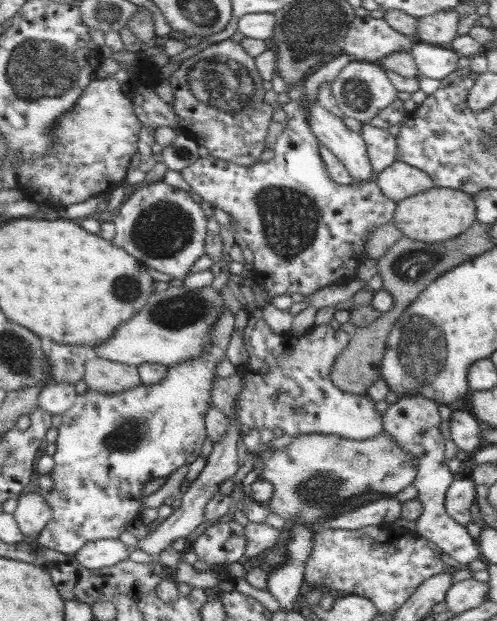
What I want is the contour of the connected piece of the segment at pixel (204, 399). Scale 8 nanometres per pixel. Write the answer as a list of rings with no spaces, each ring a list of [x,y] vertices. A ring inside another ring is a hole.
[[[227,307],[221,311],[217,323],[215,323],[214,331],[212,332],[212,345],[208,350],[208,353],[201,357],[193,359],[186,363],[179,363],[175,366],[168,368],[167,374],[162,381],[153,383],[151,385],[141,384],[136,387],[121,391],[120,393],[109,395],[101,394],[95,391],[86,391],[83,395],[78,396],[75,399],[71,408],[63,415],[61,415],[61,425],[58,427],[58,435],[55,441],[57,451],[52,455],[55,460],[55,467],[48,474],[53,480],[53,490],[48,492],[42,492],[43,499],[47,501],[47,505],[51,507],[51,519],[46,523],[46,526],[41,530],[39,537],[35,540],[35,543],[51,549],[53,551],[65,554],[75,555],[85,543],[91,543],[91,541],[97,541],[97,539],[117,539],[119,535],[125,531],[125,525],[127,523],[133,523],[135,519],[138,519],[139,514],[144,509],[143,501],[145,501],[145,495],[143,495],[143,487],[149,481],[159,478],[169,478],[179,467],[183,465],[189,466],[197,457],[200,456],[203,442],[207,438],[205,427],[205,413],[208,411],[210,405],[213,405],[210,397],[210,390],[213,386],[213,380],[217,377],[214,368],[215,365],[226,358],[226,350],[231,340],[231,335],[234,329],[235,316]]]

